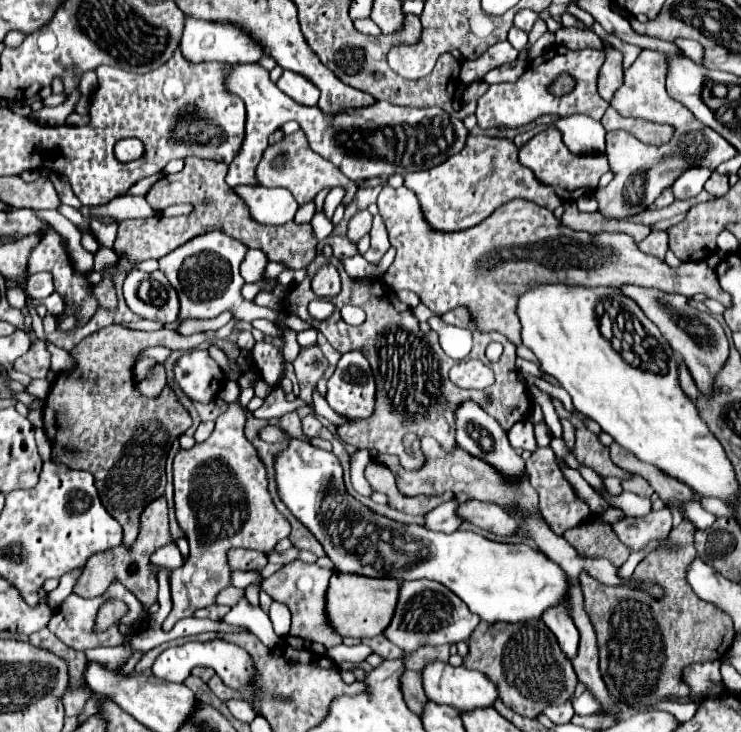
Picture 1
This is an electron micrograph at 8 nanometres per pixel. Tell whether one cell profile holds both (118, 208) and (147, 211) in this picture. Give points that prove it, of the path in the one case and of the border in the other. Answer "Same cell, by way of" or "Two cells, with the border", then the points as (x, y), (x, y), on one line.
Same cell, by way of (132, 207)

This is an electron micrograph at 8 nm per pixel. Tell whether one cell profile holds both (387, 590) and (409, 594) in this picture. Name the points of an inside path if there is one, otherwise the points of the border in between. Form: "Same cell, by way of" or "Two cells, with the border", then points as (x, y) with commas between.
Two cells, with the border (383, 634), (383, 632), (386, 630), (386, 627), (388, 627), (390, 621), (392, 620), (397, 605), (400, 580)

